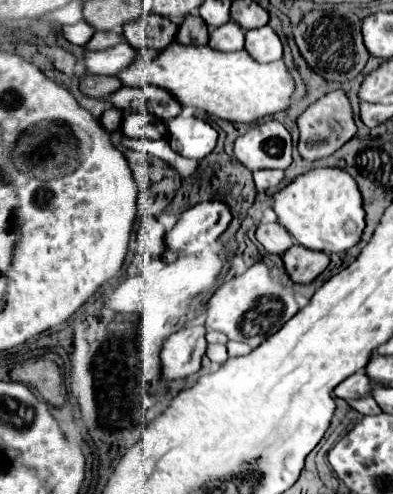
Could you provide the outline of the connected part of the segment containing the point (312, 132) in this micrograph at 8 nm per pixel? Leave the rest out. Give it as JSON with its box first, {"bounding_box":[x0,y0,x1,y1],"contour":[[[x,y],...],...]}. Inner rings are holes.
{"bounding_box":[298,90,356,162],"contour":[[[332,90],[326,96],[322,96],[316,104],[312,104],[298,118],[298,128],[300,128],[298,150],[300,150],[300,154],[302,154],[304,160],[314,162],[314,160],[332,156],[336,150],[340,150],[356,134],[354,112],[352,112],[352,104],[350,104],[346,92],[344,90]]]}

